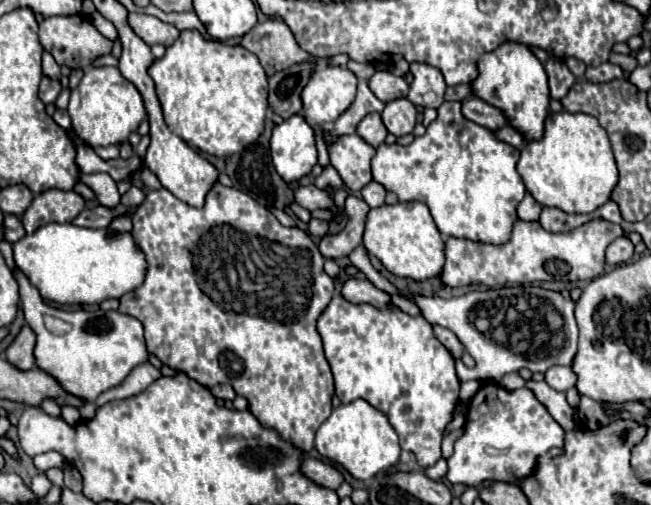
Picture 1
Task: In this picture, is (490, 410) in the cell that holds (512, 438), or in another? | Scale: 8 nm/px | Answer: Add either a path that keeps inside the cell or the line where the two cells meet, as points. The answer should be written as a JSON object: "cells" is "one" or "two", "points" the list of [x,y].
{"cells":"one","points":[[501,424]]}

